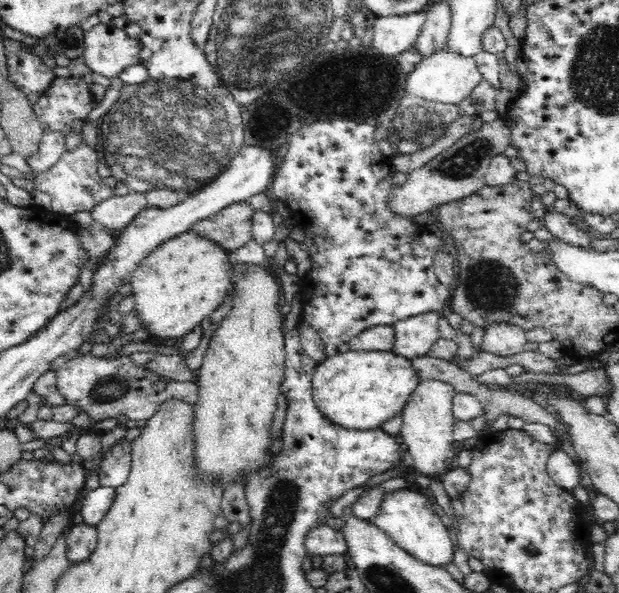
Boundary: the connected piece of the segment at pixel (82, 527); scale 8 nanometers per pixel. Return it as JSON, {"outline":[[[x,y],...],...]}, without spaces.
{"outline":[[[86,523],[75,524],[65,535],[67,539],[67,557],[71,564],[86,560],[96,548],[98,529]]]}

